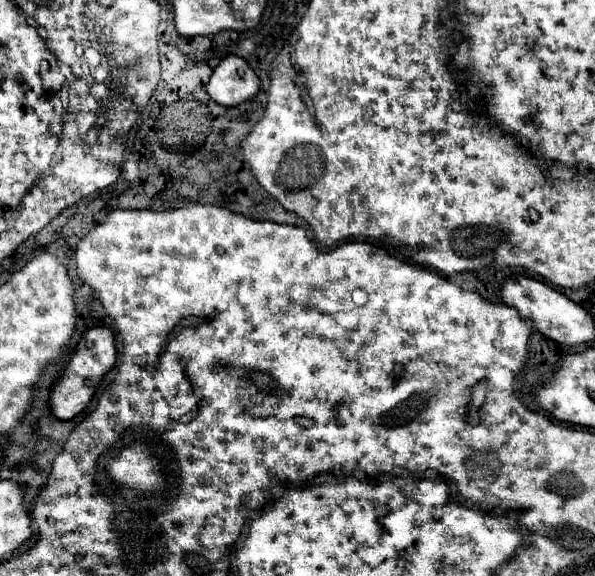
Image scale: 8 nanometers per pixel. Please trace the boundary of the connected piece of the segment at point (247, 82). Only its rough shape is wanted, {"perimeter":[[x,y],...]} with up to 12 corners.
{"perimeter":[[226,56],[206,90],[232,108],[252,100],[258,76],[242,58]]}

